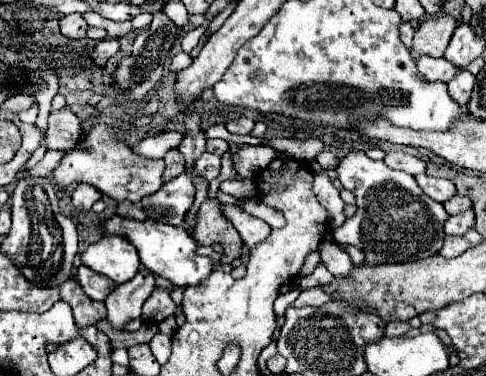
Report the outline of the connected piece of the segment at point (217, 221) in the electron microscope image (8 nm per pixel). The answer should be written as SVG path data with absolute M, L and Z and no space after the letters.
M208 197L200 205L200 209L196 213L196 225L194 225L192 237L200 245L212 245L218 241L224 243L224 253L220 257L220 263L224 263L224 265L230 265L232 261L236 261L242 253L242 247L244 247L238 231L224 217L222 201L218 197L214 197L214 199Z

